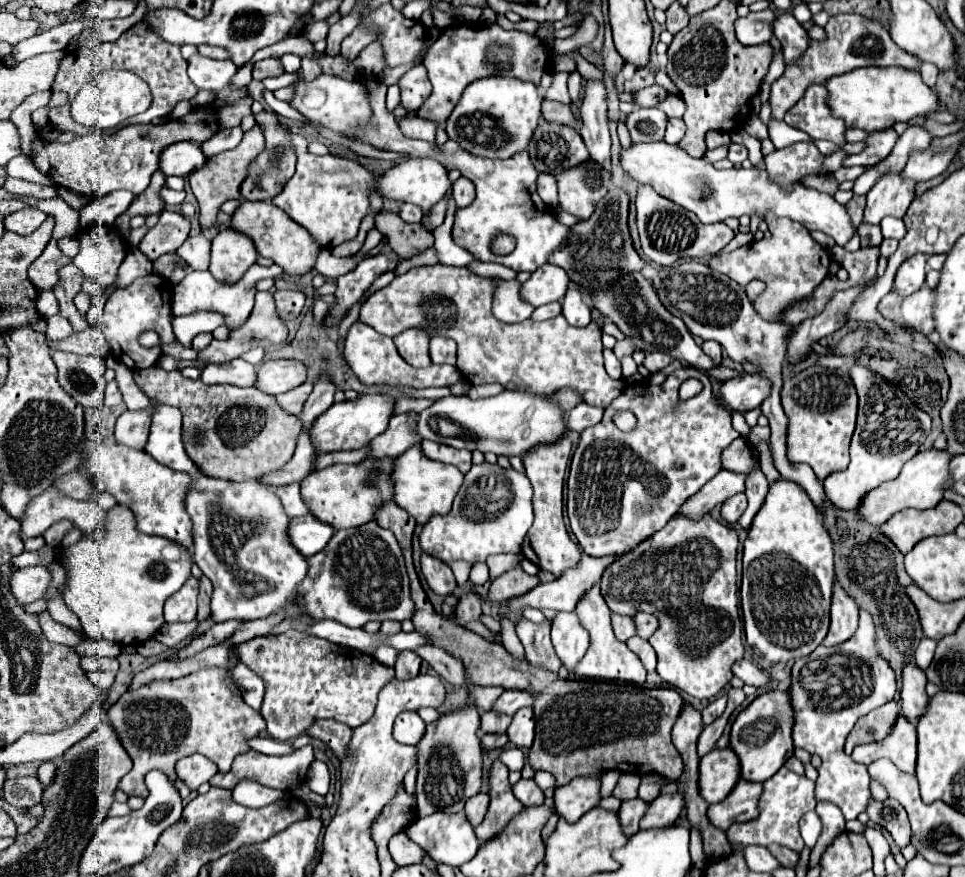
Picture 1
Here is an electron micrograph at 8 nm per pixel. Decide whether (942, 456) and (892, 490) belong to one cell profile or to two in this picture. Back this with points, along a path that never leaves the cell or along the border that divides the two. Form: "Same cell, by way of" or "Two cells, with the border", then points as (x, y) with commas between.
Same cell, by way of (917, 481)

